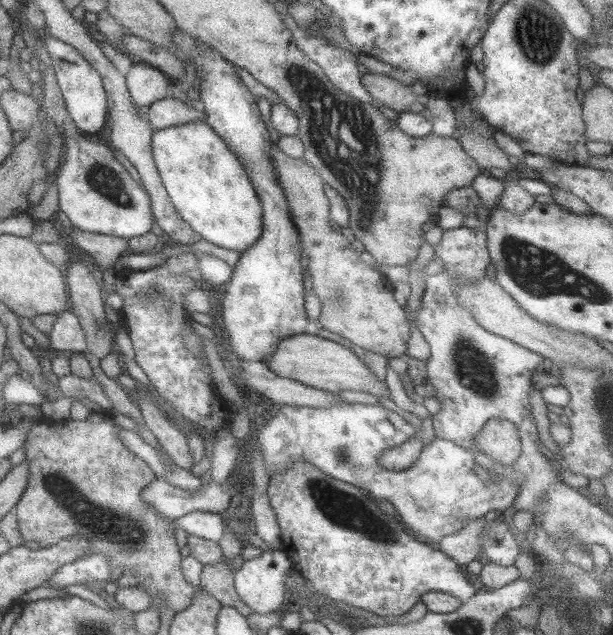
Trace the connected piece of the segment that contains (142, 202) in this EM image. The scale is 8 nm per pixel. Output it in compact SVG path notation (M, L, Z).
M42 64L41 73L40 85L44 90L40 98L41 105L47 109L47 114L65 137L64 158L53 177L58 187L59 209L66 213L72 225L92 233L129 239L152 231L155 217L148 192L146 193L130 176L124 164L117 160L112 149L82 137L84 133L76 127L67 110L64 96L58 87L54 67L50 68Z

